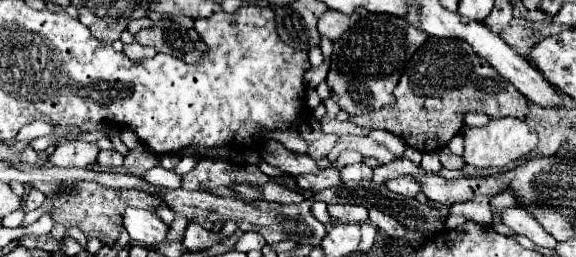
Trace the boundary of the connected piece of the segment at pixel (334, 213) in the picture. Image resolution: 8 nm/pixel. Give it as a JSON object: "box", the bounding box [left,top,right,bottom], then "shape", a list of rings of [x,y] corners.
{"box":[328,206,368,224],"shape":[[[330,206],[328,214],[334,220],[340,222],[354,222],[354,224],[362,224],[368,218],[368,210],[362,206]]]}

